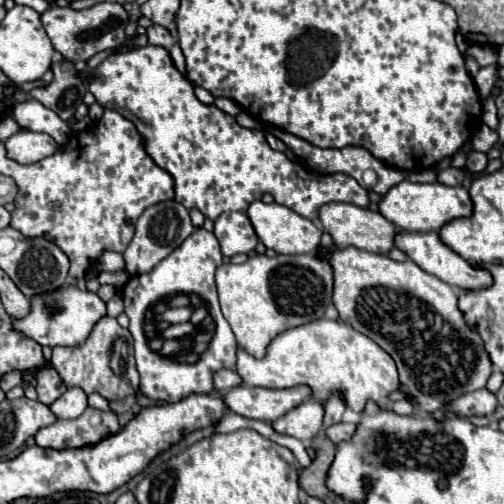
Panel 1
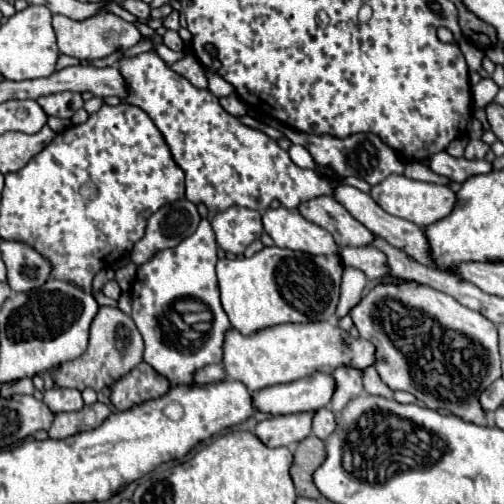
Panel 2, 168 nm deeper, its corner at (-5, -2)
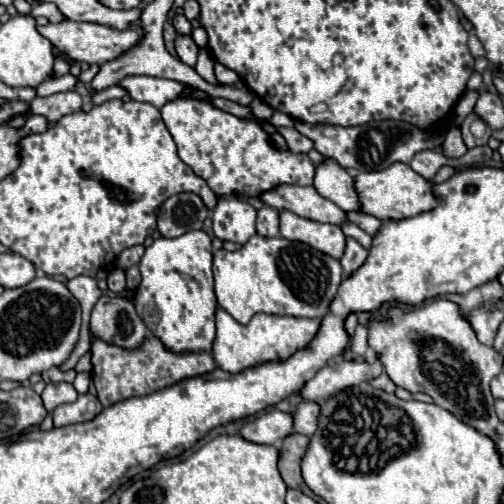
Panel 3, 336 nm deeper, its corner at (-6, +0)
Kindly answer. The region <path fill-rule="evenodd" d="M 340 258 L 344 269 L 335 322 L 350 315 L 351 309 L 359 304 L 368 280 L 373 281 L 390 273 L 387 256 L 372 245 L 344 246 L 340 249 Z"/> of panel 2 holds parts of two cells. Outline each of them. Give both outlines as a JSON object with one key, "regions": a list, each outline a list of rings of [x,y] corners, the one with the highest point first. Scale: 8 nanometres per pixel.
{"regions":[[[[372,245],[344,246],[340,249],[340,258],[344,265],[361,270],[371,281],[390,273],[387,256]]],[[[344,265],[342,282],[340,285],[340,298],[336,308],[334,320],[337,322],[344,316],[350,315],[351,309],[361,301],[361,293],[369,279],[361,270]]]]}

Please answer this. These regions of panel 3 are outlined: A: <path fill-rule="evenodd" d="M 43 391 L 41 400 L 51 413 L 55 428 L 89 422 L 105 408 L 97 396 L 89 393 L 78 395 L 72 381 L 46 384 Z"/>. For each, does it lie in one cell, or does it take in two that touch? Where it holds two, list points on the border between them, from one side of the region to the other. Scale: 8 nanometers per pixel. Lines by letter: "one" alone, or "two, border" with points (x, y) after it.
A: two, border (79, 395), (74, 401), (58, 405), (51, 413)

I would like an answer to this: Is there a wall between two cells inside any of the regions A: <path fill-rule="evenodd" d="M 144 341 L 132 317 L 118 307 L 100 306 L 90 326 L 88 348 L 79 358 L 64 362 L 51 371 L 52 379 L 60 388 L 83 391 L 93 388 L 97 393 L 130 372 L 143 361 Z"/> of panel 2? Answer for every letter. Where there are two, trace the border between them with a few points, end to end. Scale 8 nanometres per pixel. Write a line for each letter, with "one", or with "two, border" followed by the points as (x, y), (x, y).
A: one

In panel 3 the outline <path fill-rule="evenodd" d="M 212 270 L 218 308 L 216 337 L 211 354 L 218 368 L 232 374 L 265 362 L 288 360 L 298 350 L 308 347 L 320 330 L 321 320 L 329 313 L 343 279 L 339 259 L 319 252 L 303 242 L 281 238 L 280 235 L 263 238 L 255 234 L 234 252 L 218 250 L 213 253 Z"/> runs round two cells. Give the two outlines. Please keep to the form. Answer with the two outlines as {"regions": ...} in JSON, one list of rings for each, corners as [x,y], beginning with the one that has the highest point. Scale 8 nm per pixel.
{"regions":[[[[255,234],[234,252],[218,250],[213,253],[212,270],[218,307],[242,325],[259,313],[322,320],[343,279],[339,259],[280,235],[263,238]]],[[[218,307],[216,312],[216,337],[211,354],[216,366],[226,372],[235,374],[246,368],[254,368],[265,362],[280,362],[294,356],[298,350],[309,346],[320,330],[321,320],[278,316],[259,313],[250,319],[250,323],[242,325],[224,309]]]]}

